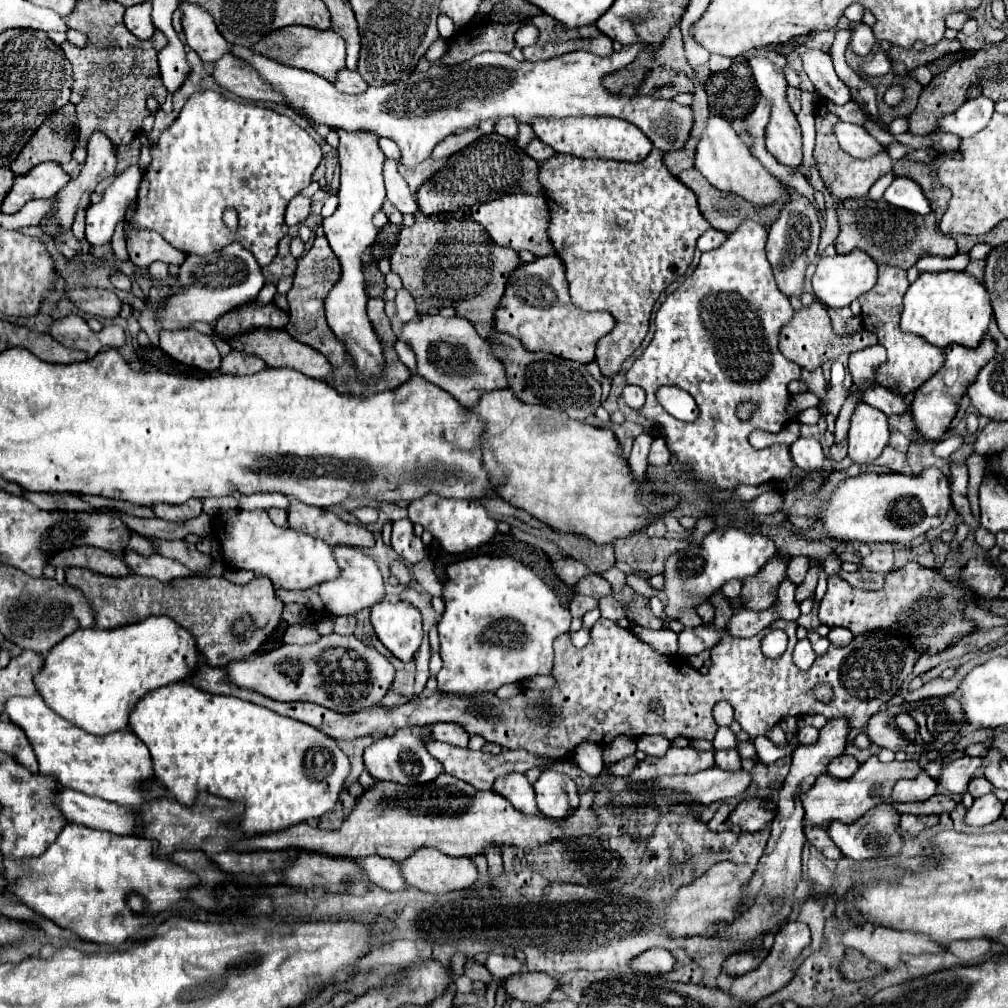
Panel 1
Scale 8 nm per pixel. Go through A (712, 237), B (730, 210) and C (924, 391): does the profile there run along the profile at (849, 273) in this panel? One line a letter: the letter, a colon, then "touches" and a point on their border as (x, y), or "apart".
A: apart
B: apart
C: apart

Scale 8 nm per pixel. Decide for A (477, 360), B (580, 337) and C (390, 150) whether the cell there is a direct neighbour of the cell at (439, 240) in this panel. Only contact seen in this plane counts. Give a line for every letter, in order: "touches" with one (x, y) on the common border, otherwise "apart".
A: touches (472, 326)
B: touches (502, 295)
C: apart

